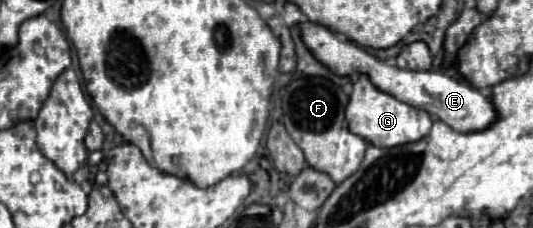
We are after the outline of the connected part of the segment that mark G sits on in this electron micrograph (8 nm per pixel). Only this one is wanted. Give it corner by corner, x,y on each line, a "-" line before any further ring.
359,74
357,80
353,82
353,92
351,92
351,98
347,104
345,118
347,118
349,130
353,134
363,136
367,142
371,142
373,146
379,146
379,148
393,148
393,146
407,144
407,142
417,142
429,134
431,124
433,124
431,116
425,110
413,108
413,106
393,98
391,94
381,92
379,88
375,88
371,84
367,74

